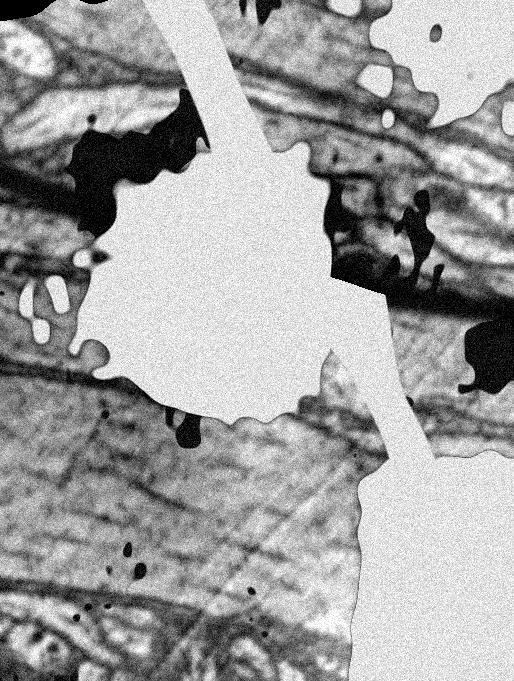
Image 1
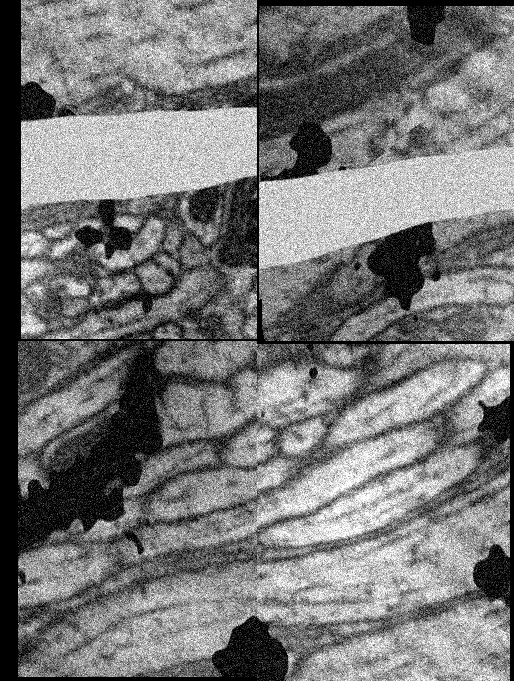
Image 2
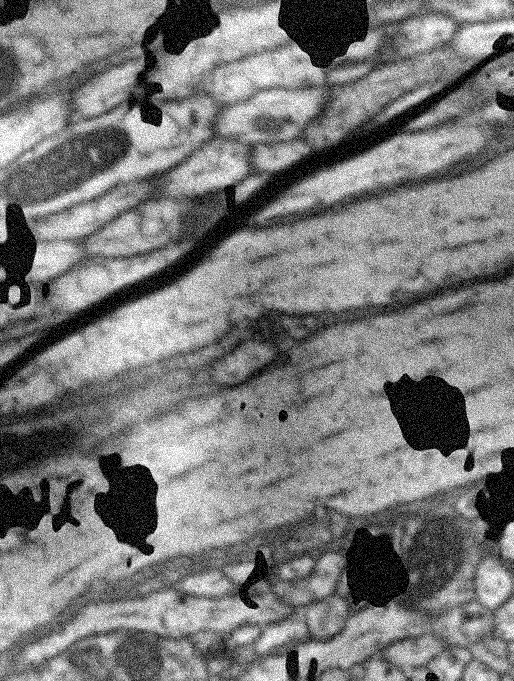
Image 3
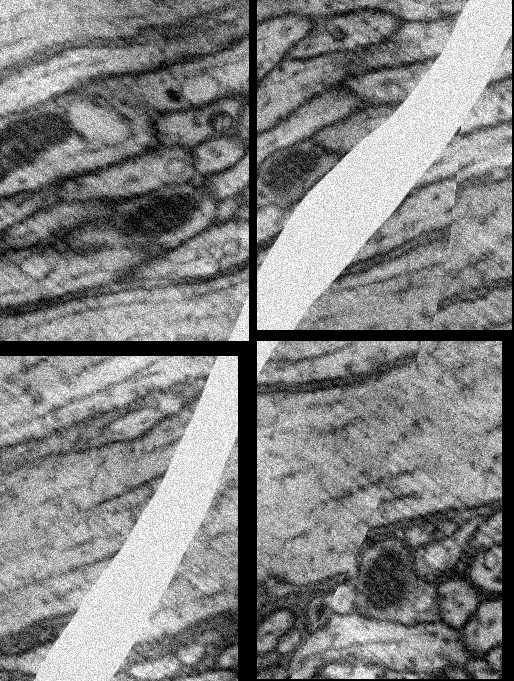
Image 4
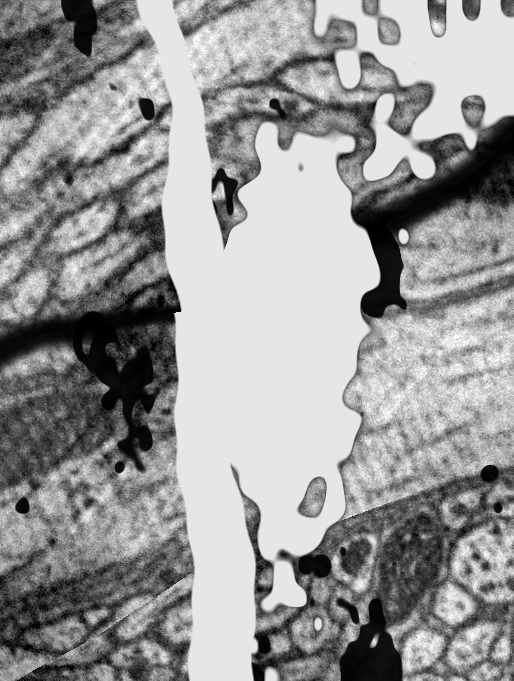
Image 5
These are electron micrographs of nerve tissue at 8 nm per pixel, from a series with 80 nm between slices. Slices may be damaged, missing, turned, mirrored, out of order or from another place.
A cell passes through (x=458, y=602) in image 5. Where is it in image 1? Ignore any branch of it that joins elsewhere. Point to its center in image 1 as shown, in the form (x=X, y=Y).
(x=87, y=679)

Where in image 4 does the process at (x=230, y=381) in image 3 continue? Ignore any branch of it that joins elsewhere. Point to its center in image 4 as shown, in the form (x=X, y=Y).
(x=129, y=427)

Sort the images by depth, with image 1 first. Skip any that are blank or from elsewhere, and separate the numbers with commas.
1, 4, 3, 2, 5

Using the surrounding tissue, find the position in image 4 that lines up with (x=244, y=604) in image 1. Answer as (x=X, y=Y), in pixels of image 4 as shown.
(x=284, y=575)

